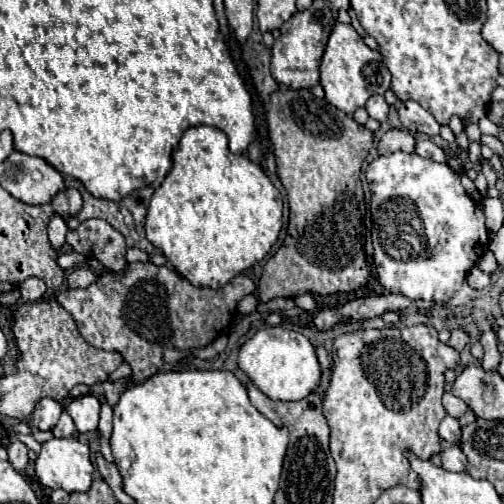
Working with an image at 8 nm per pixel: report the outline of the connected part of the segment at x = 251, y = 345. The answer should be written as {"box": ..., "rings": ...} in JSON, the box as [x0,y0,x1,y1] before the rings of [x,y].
{"box":[237,327,321,401],"rings":[[[281,327],[257,331],[247,339],[239,349],[237,365],[269,399],[275,401],[299,401],[307,397],[321,379],[321,367],[309,339]]]}

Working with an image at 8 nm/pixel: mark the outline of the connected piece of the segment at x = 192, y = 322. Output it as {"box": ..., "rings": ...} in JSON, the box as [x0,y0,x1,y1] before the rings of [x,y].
{"box":[57,263,253,383],"rings":[[[129,263],[123,271],[101,271],[97,281],[85,289],[65,289],[57,293],[57,301],[73,315],[79,325],[81,335],[85,341],[103,351],[115,351],[123,355],[123,359],[131,365],[133,383],[141,383],[155,375],[163,363],[165,349],[191,349],[191,347],[205,347],[209,345],[233,319],[237,303],[253,293],[253,281],[240,274],[224,287],[215,290],[209,287],[193,287],[187,279],[183,279],[175,269],[167,265],[157,267],[153,263]]]}

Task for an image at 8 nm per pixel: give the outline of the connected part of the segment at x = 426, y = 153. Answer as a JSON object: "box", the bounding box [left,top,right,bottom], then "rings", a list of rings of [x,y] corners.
{"box":[415,139,449,163],"rings":[[[429,139],[417,141],[417,145],[415,145],[415,153],[421,155],[421,157],[431,157],[433,161],[439,161],[439,163],[447,163],[447,161],[449,161],[447,153],[445,153],[439,145],[435,145],[433,141],[429,141]]]}

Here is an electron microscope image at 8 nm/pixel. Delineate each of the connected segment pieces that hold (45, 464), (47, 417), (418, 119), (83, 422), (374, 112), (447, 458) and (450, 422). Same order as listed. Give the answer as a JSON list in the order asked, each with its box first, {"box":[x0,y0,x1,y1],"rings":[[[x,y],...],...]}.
[{"box":[35,439,93,493],"rings":[[[51,439],[41,445],[41,451],[35,459],[35,475],[41,485],[49,489],[65,489],[67,493],[79,493],[87,491],[93,479],[93,463],[91,463],[91,451],[89,445],[81,443],[79,439]]]},{"box":[33,397,63,431],"rings":[[[41,397],[35,405],[35,411],[33,411],[33,425],[39,431],[51,431],[59,421],[61,411],[63,411],[63,407],[55,399]]]},{"box":[399,101,439,137],"rings":[[[403,101],[399,107],[399,121],[401,125],[411,131],[411,133],[425,133],[429,137],[439,135],[439,123],[435,121],[435,117],[423,109],[419,103],[415,101]]]},{"box":[65,395,99,433],"rings":[[[83,395],[83,397],[73,399],[65,411],[75,421],[75,427],[79,433],[91,433],[97,429],[99,399],[95,395]]]},{"box":[365,95,389,123],"rings":[[[383,95],[369,97],[365,109],[367,109],[369,117],[373,117],[373,119],[377,119],[377,121],[381,121],[381,123],[383,123],[383,121],[387,119],[387,115],[389,115],[389,105],[387,105],[387,101],[385,101]]]},{"box":[441,445,467,471],"rings":[[[449,445],[441,451],[441,463],[447,471],[465,471],[467,457],[459,445]]]},{"box":[439,415,461,443],"rings":[[[445,415],[445,419],[439,425],[439,437],[445,439],[447,443],[457,443],[459,437],[461,437],[459,421],[455,417],[451,417],[451,415]]]}]

